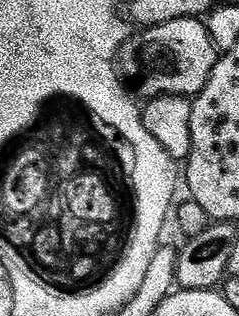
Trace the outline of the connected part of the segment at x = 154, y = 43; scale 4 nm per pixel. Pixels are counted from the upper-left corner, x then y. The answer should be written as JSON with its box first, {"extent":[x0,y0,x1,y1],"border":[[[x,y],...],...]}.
{"extent":[117,17,219,100],"border":[[[197,17],[176,19],[158,27],[138,30],[130,34],[117,52],[122,80],[138,96],[145,95],[146,100],[164,95],[196,97],[207,85],[218,58],[219,52],[211,41],[209,31]]]}

